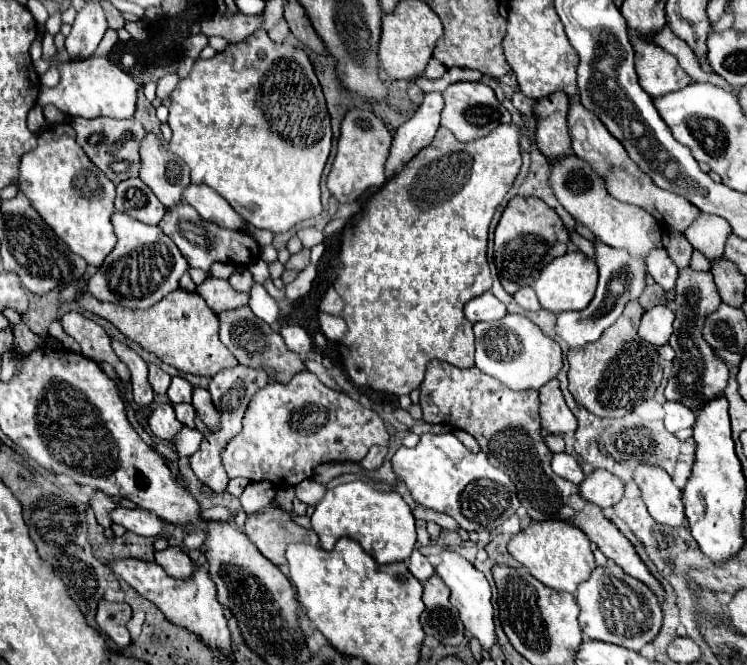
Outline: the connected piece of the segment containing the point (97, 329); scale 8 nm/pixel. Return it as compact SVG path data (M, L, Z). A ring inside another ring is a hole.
M76 311L66 313L60 323L62 323L64 331L80 343L84 357L88 357L92 361L106 361L106 363L110 363L114 367L118 379L124 385L130 383L128 367L124 367L124 363L118 361L116 353L112 351L110 337L106 335L106 331L98 323L94 323L92 319L86 319L84 315L80 315Z

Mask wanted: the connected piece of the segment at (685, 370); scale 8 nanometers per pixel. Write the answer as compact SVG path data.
M692 267L680 269L674 293L676 293L674 297L676 319L674 319L674 333L670 337L670 345L676 351L676 357L672 361L672 375L666 385L666 401L680 401L696 413L708 399L722 395L728 383L726 363L716 357L714 349L702 337L702 327L706 317L718 309L722 299L716 291L710 271L694 271Z

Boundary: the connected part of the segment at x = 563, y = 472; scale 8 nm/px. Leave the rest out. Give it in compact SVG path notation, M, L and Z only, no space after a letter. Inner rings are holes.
M556 453L554 459L552 459L552 469L554 469L556 475L572 481L574 485L580 485L584 481L584 473L582 473L580 465L568 453Z

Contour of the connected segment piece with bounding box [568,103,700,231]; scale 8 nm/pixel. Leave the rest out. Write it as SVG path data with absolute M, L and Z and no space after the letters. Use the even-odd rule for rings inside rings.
M570 103L568 127L572 135L574 153L586 159L590 167L594 167L598 175L602 175L602 179L606 181L606 189L614 199L646 209L662 227L670 227L676 231L684 231L698 217L700 211L692 203L688 203L684 197L654 185L654 181L644 171L640 171L638 165L634 165L626 149L622 147L622 143L604 127L604 123L592 111L586 111L582 103Z

